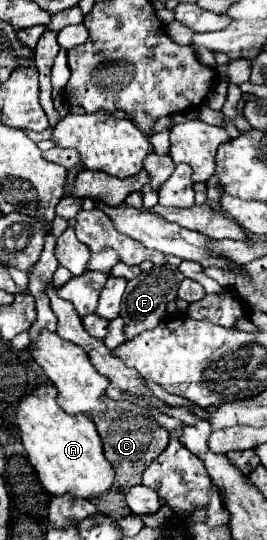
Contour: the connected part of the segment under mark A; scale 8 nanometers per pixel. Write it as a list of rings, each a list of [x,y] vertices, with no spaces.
[[[38,385],[20,401],[16,409],[16,425],[20,429],[28,461],[36,469],[40,483],[50,495],[70,493],[72,497],[92,499],[110,489],[114,471],[104,457],[102,443],[92,419],[86,415],[68,415],[62,411],[56,403],[56,389],[52,385]]]

